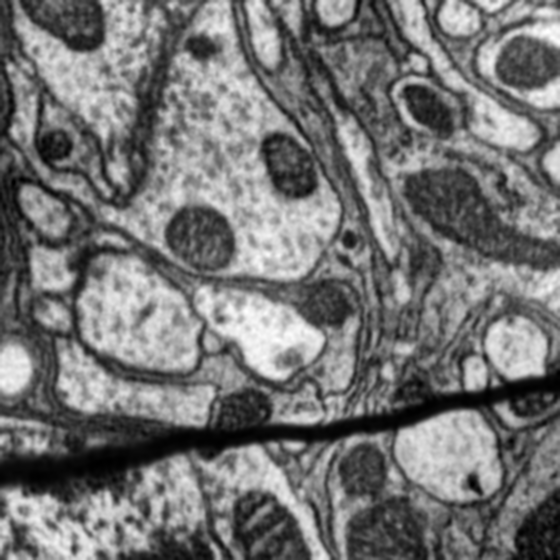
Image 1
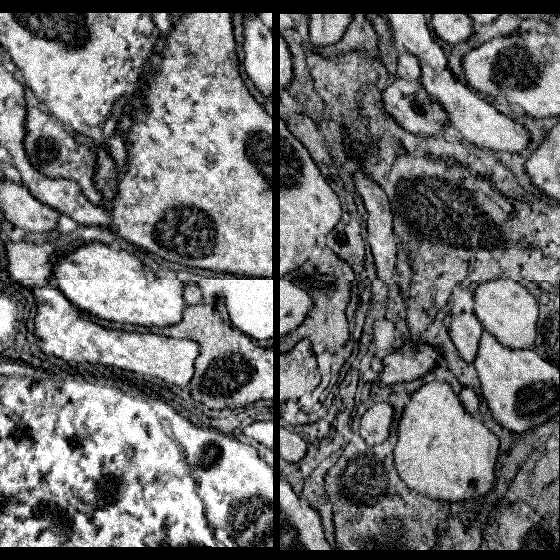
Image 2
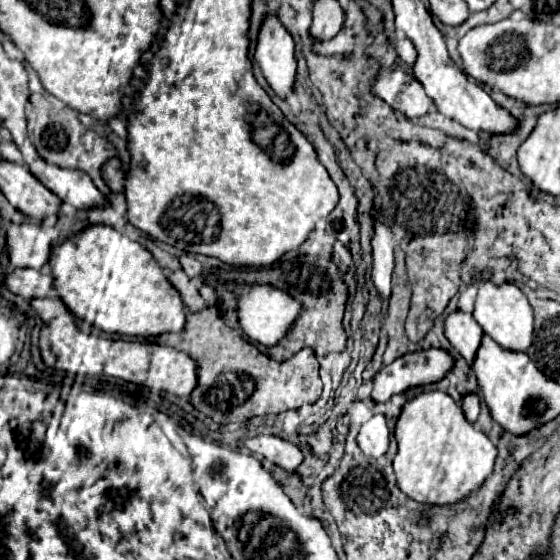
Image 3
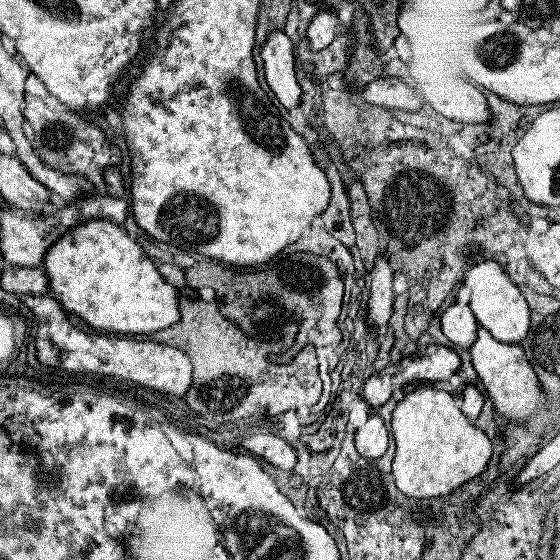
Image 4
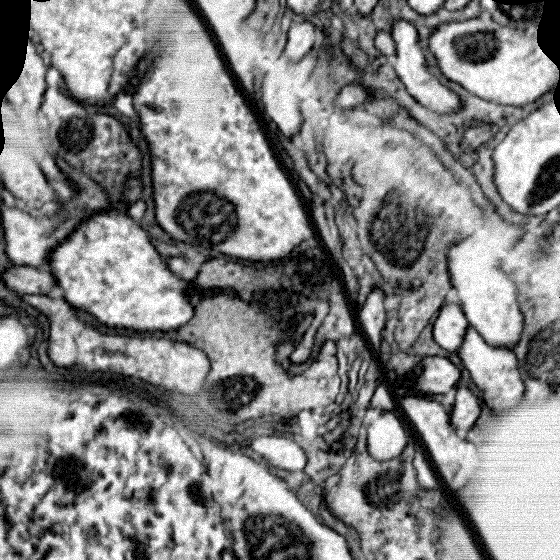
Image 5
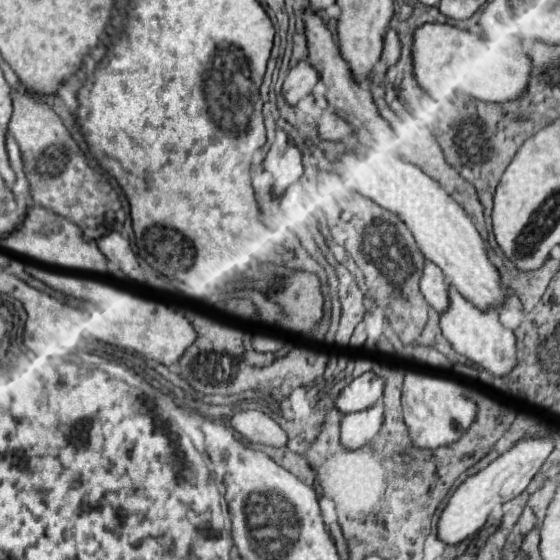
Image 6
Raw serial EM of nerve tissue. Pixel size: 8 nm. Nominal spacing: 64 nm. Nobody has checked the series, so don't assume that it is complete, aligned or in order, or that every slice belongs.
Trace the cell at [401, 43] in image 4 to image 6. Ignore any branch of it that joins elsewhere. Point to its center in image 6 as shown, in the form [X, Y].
[392, 49]

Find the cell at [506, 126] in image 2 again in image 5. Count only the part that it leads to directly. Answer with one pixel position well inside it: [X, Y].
[411, 66]

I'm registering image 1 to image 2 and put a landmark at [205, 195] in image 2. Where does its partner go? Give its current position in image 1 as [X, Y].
[217, 198]

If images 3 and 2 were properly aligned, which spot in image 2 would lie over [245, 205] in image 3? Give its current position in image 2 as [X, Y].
[237, 218]

